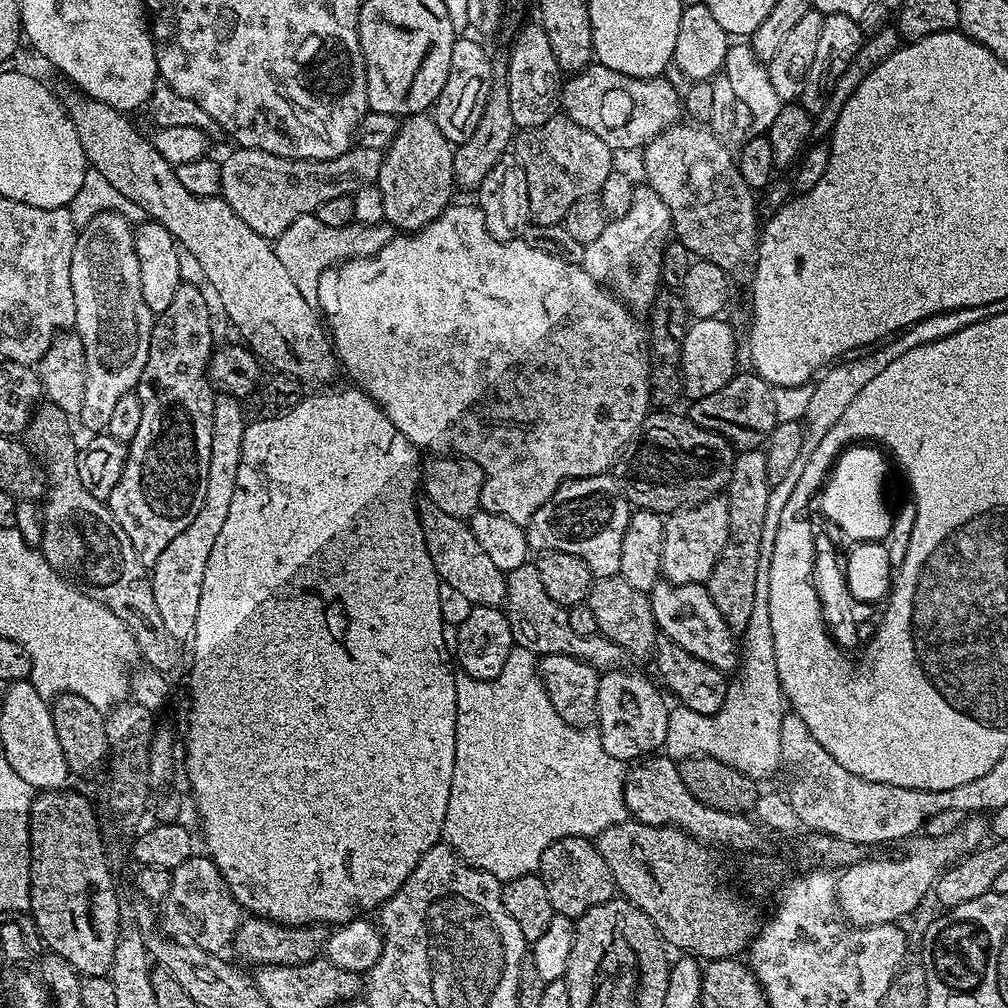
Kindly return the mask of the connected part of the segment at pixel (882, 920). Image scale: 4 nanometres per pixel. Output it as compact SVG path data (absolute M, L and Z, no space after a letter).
M968 814L958 830L942 838L920 834L909 839L905 856L880 856L877 860L865 858L848 865L838 876L840 911L844 913L844 919L857 928L899 922L918 906L918 902L922 902L927 892L933 891L938 873L983 848L989 836L989 821L983 815Z

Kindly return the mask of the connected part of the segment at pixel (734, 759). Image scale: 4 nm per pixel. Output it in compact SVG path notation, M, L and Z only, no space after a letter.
M754 586L754 611L742 633L742 652L748 657L743 657L742 667L735 673L736 681L729 683L716 713L705 714L683 706L669 711L666 752L677 762L690 756L709 756L760 782L763 776L781 767L782 720L786 713L778 662L774 658L774 630L770 630L770 592L764 592L764 588Z

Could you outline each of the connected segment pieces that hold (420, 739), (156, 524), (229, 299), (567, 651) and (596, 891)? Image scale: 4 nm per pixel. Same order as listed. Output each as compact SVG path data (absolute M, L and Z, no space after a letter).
M351 386L351 387L352 387L352 388L340 388L340 389L338 389L338 390L337 390L337 392L328 392L328 391L332 391L332 390L316 390L316 391L313 391L313 392L316 392L316 393L314 393L314 394L313 394L313 396L312 396L312 393L311 393L311 394L308 394L308 395L305 395L305 397L304 397L304 399L302 399L302 400L299 400L299 401L298 401L298 402L297 402L297 403L296 403L296 404L295 404L295 406L294 406L294 407L293 407L293 408L290 408L290 409L287 409L287 410L284 410L284 411L281 411L281 412L280 412L280 413L279 413L279 414L268 414L268 415L272 415L272 416L268 416L268 417L266 417L266 418L265 418L265 420L256 420L256 421L254 421L254 422L253 422L253 424L252 424L252 421L251 421L251 423L249 423L249 424L248 424L248 425L247 425L247 427L245 427L245 429L244 429L244 437L243 437L243 438L242 438L242 462L238 462L238 478L237 478L237 479L236 479L236 489L235 489L235 490L234 490L234 499L233 499L233 500L232 500L232 501L231 501L231 502L230 502L230 510L226 510L226 523L225 523L225 524L224 524L224 525L222 525L222 531L220 531L220 533L219 533L219 534L218 534L218 538L217 538L217 540L215 540L215 541L214 541L214 550L210 550L210 562L206 562L206 578L202 578L202 598L201 598L201 599L200 599L200 601L199 601L199 602L198 602L198 622L194 622L194 630L193 630L193 631L192 631L192 635L191 635L191 637L190 637L190 645L191 645L191 644L192 644L192 656L191 656L191 652L190 652L190 664L193 664L193 668L192 668L192 673L190 673L190 674L189 674L189 676L188 676L188 684L189 684L189 686L190 686L190 687L192 687L192 709L190 709L190 710L189 710L189 712L188 712L188 749L186 749L186 750L185 750L185 752L184 752L184 749L183 749L183 752L182 752L182 768L183 768L183 771L184 771L184 768L185 768L185 770L186 770L186 771L188 771L188 780L189 780L189 782L190 782L190 783L192 783L192 800L193 800L193 802L194 802L194 803L196 803L196 812L197 812L197 814L198 814L198 815L200 815L200 824L201 824L201 826L202 826L202 827L204 827L204 844L205 844L205 846L206 846L206 847L208 847L208 848L205 848L205 849L206 849L206 852L207 852L207 855L209 855L209 856L211 856L211 858L212 858L212 860L213 860L213 861L214 861L214 862L215 862L215 864L216 864L216 865L217 865L217 866L218 866L218 870L219 870L219 871L220 871L220 873L221 873L221 874L222 874L222 878L226 878L226 886L230 886L230 894L234 894L234 898L235 898L235 899L236 899L236 900L237 900L237 901L238 901L238 903L240 903L240 906L241 906L241 909L243 909L243 911L244 911L244 912L245 912L245 913L248 913L248 914L251 914L251 915L253 915L253 916L261 916L261 917L262 917L262 918L266 918L266 919L267 919L267 920L276 920L276 921L278 921L278 922L279 922L279 924L326 924L326 925L329 925L329 926L339 926L339 925L344 925L344 924L348 924L348 923L350 923L350 922L351 922L351 920L355 920L355 919L357 919L357 918L360 918L360 917L363 917L363 916L364 916L364 915L365 915L365 912L364 912L364 908L372 908L372 910L376 910L376 909L379 909L379 907L380 907L380 905L381 905L381 904L383 904L383 903L384 903L384 901L386 901L386 900L388 900L388 899L389 899L389 898L390 898L390 897L392 897L392 896L393 896L393 894L395 894L395 893L396 893L396 892L397 892L397 891L398 891L398 889L399 889L399 888L400 888L400 887L401 887L401 886L402 886L402 882L406 882L406 878L410 878L410 874L411 874L411 873L412 873L412 871L413 871L413 870L414 870L414 866L418 866L418 862L419 862L419 861L420 861L420 859L421 859L421 858L422 858L422 854L426 854L426 850L430 850L430 849L431 849L431 848L432 848L432 847L433 847L433 846L434 846L434 845L436 845L436 844L438 844L438 843L441 843L441 840L442 840L442 833L443 833L443 830L444 830L444 819L445 819L445 818L446 818L446 806L447 806L447 805L448 805L448 803L449 803L449 802L450 802L450 782L451 782L451 781L452 781L452 779L453 779L453 778L454 778L454 754L455 754L455 753L456 753L456 677L457 677L457 673L456 673L456 672L455 672L455 671L454 671L454 664L453 664L453 661L452 661L452 660L451 660L451 659L450 659L450 640L449 640L449 637L448 637L448 640L447 640L447 638L446 638L446 637L444 637L444 631L446 631L446 625L445 625L445 622L444 622L444 619L443 619L443 618L442 618L442 610L438 610L438 590L439 590L439 589L440 589L440 585L441 585L441 583L442 583L442 581L441 581L441 579L440 579L440 576L439 576L439 574L437 574L437 572L436 572L436 571L435 571L435 570L434 570L434 562L433 562L433 561L432 561L432 559L431 559L431 558L430 558L430 554L429 554L429 553L428 553L428 551L427 551L427 550L426 550L426 542L425 542L425 541L424 541L424 535L423 535L423 534L422 534L422 526L421 526L421 525L420 525L420 513L419 513L419 511L418 511L418 499L417 499L417 500L416 500L416 492L417 492L417 496L418 496L418 489L419 489L419 488L420 488L420 487L421 487L421 484L422 484L422 456L421 456L421 453L420 453L420 452L419 452L419 451L418 451L418 449L416 449L416 447L414 447L414 445L412 445L412 444L411 444L411 442L409 442L409 441L408 441L408 439L407 439L407 438L406 438L406 434L402 434L402 433L401 433L401 432L400 432L400 431L398 431L398 430L397 430L397 429L396 429L396 427L395 427L395 426L394 426L394 422L390 422L390 418L389 418L389 417L388 417L388 416L387 416L387 415L386 415L386 414L385 414L385 412L384 412L384 411L383 411L383 410L382 410L382 409L381 409L381 408L380 408L380 405L379 405L379 404L377 404L377 403L376 403L376 401L375 401L375 400L372 400L372 399L370 399L370 397L368 397L368 394L367 394L367 392L365 392L365 391L364 391L364 389L363 389L363 388L361 388L361 387L359 387L359 386Z
M181 282L170 306L159 313L152 325L150 354L134 389L142 402L142 422L138 422L138 434L134 434L127 445L128 457L124 469L106 501L118 526L126 530L126 538L130 538L138 558L145 566L155 564L158 554L162 554L162 550L170 546L171 540L177 534L182 534L186 526L190 526L194 514L198 514L198 509L202 507L202 498L206 498L214 399L214 388L209 379L209 360L214 343L208 337L208 304L202 292L199 287Z
M75 95L63 97L62 103L78 130L85 161L96 168L98 174L102 174L106 182L110 182L110 186L118 190L118 194L123 194L126 198L130 198L130 202L137 204L147 219L166 226L166 230L170 230L174 239L198 258L199 265L205 272L207 287L210 286L216 291L229 322L240 331L239 339L260 362L265 365L268 363L269 369L295 376L308 386L331 385L328 383L335 378L336 368L338 369L338 357L334 351L333 341L322 325L313 301L302 298L302 290L294 286L294 278L290 278L286 266L278 262L276 249L269 240L254 234L254 230L250 230L250 226L246 226L246 222L242 222L242 218L238 218L238 214L234 214L234 210L230 210L230 206L220 196L190 194L190 190L186 190L186 186L178 182L174 165L166 162L166 158L162 158L155 143L149 137L147 140L128 121L131 119L125 113L106 106L106 102L93 100L91 96Z
M527 562L518 566L513 572L507 573L506 579L508 581L506 586L506 615L510 622L515 647L530 650L536 653L537 657L553 656L554 654L573 656L579 660L587 660L589 666L597 670L616 670L623 665L620 663L626 660L626 653L614 642L610 642L606 637L599 634L591 637L579 637L578 634L574 634L566 609L558 602L554 602L554 598L550 598L550 594L546 594L546 586L542 586L542 577L539 576L535 563Z
M563 836L546 850L540 859L538 875L550 894L550 906L558 916L578 918L594 906L606 903L617 895L618 889L610 874L610 866L596 849L595 843L586 836Z

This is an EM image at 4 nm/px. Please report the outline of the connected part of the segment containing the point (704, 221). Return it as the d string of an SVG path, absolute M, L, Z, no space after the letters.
M677 122L671 124L669 128L662 134L658 134L655 138L645 144L642 149L642 155L644 155L644 176L646 179L647 187L653 188L658 195L662 198L662 202L666 202L666 206L670 210L670 218L672 219L672 231L675 239L682 246L686 246L688 251L692 253L693 257L709 260L714 262L722 269L723 272L729 274L735 274L740 272L744 268L744 263L748 263L748 266L755 265L756 262L756 250L758 247L758 224L756 228L756 200L754 197L754 189L751 188L747 182L742 178L742 174L738 170L736 165L736 156L733 153L728 153L728 148L721 137L713 134L708 126L701 126L696 122Z

